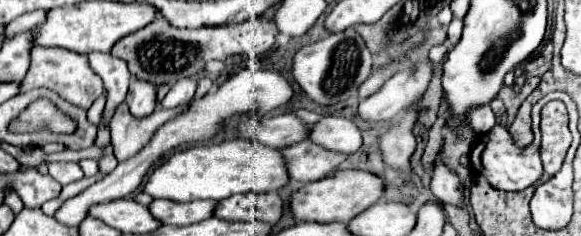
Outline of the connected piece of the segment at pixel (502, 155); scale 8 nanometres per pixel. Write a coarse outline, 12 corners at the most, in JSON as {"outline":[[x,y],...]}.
{"outline":[[541,109],[534,141],[512,143],[506,127],[480,137],[472,167],[502,191],[522,191],[542,175]]}

